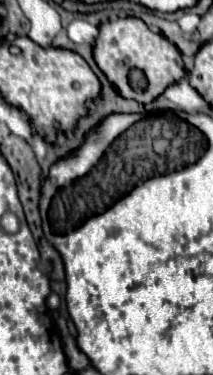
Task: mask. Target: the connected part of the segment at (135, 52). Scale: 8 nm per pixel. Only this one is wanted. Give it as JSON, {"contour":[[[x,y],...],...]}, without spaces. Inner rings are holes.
{"contour":[[[132,16],[106,20],[98,26],[98,36],[94,40],[94,60],[124,98],[134,98],[142,104],[152,102],[156,96],[164,92],[166,86],[178,82],[186,74],[180,50],[172,42],[168,42],[162,34],[152,32],[140,18],[132,18]],[[132,68],[140,68],[146,74],[146,80],[148,80],[146,90],[134,92],[130,88],[128,72]]]}

